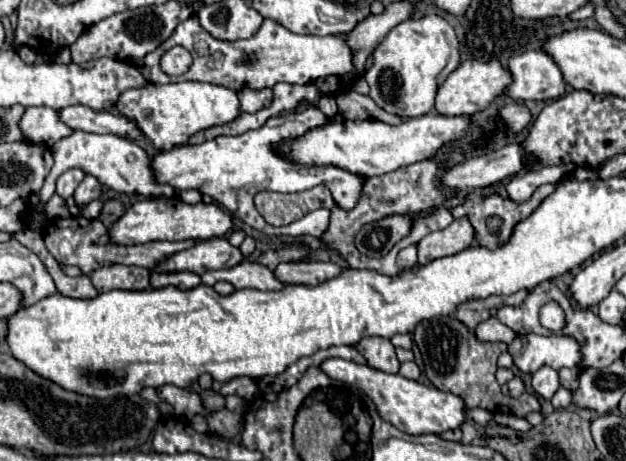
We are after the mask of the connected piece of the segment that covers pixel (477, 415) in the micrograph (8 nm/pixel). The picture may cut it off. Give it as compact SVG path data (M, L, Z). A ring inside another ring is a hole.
M474 408L474 410L468 412L468 416L470 416L476 424L480 424L480 426L486 426L486 424L492 420L492 414L490 414L488 410L484 410L484 408Z

